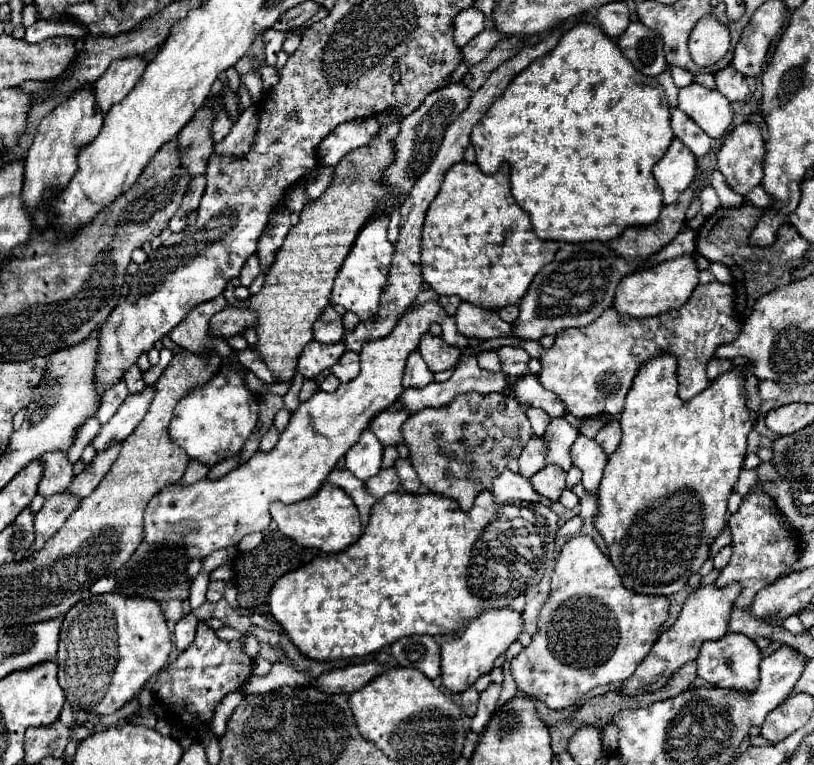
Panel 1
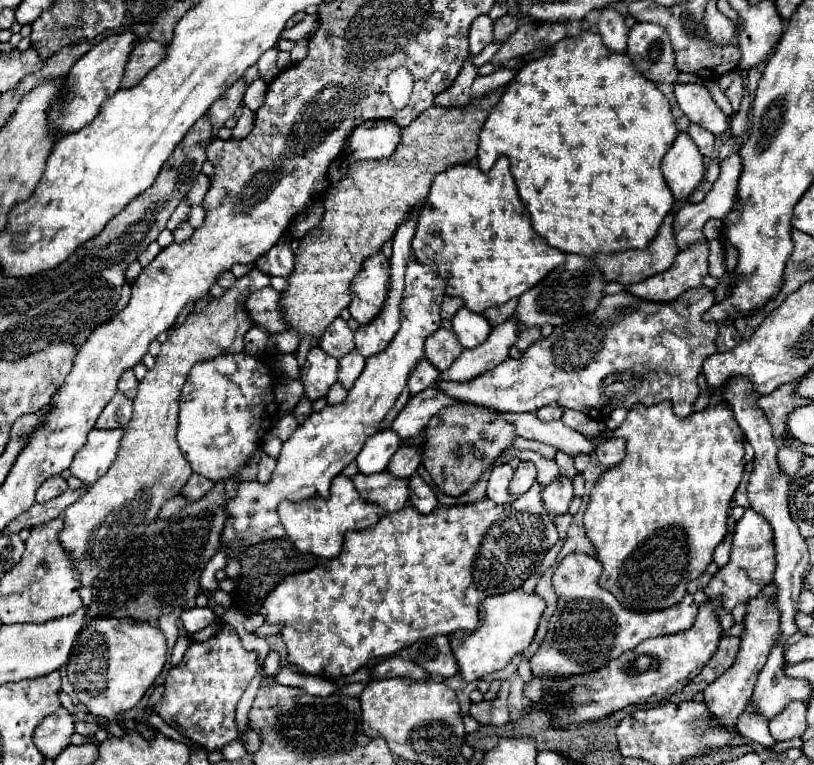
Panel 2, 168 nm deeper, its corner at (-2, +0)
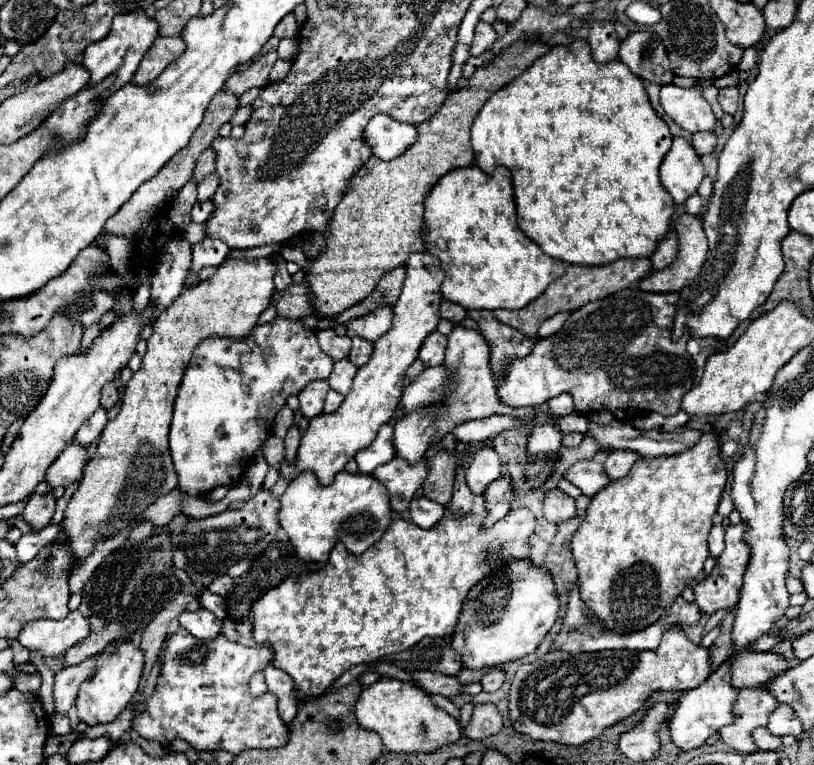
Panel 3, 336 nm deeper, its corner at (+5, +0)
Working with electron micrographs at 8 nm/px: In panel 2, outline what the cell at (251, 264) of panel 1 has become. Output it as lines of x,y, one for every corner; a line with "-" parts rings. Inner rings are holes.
254,268
246,276
236,278
220,298
210,298
204,310
188,314
182,324
174,324
168,332
168,340
162,344
154,368
148,370
138,384
134,412
128,426
124,426
124,438
120,440
116,460
110,470
86,490
84,498
64,512
60,542
72,554
82,584
90,584
102,568
110,566
128,542
144,534
146,526
156,520
160,506
176,496
188,482
192,468
176,442
178,396
196,362
244,350
244,336
254,326
246,310
246,300
254,290
266,286
270,286
270,276

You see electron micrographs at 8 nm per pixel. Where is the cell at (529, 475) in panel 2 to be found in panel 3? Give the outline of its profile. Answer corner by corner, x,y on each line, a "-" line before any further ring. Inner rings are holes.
497,478
497,482
489,484
489,490
485,490
485,502
487,502
487,518
485,526
493,526
497,520
501,520
509,510
513,502
513,486
509,478

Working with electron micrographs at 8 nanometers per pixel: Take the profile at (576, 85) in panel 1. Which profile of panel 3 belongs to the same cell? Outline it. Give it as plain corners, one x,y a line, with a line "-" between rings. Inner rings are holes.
573,40
571,44
565,46
553,46
545,56
537,58
521,76
517,76
513,82
497,90
489,102
483,106
483,110
475,116
473,126
471,126
471,144
475,150
475,162
479,168
485,172
491,172
495,166
505,166
511,170
513,176
513,190
515,190
515,206
519,214
519,226
521,230
541,246
541,250
557,260
563,260
567,264
609,264
619,258
641,258
641,256
651,256
657,240
663,238
663,234
671,228
671,216
673,216
673,198
669,192
663,188
659,180
659,166
667,150
671,148
671,132
669,126
657,116
653,110
649,96
645,92
643,80
637,78
633,72
627,70
621,60
613,60
607,64
599,64
593,60
589,42
587,40

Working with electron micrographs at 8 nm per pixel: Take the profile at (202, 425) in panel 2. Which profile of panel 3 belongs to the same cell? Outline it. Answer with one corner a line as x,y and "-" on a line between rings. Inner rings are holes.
275,318
271,324
255,326
253,330
255,330
255,332
249,334
249,338
243,338
241,342
229,342
229,338
227,338
227,340
225,340
225,338
207,338
205,342
201,342
201,344
195,348
195,360
193,360
193,364
187,366
185,376
183,376
183,380
181,380
181,384
179,384
179,394
177,394
177,400
175,400
175,410
173,410
173,420
171,420
171,432
169,432
169,446
171,446
173,466
175,466
177,474
179,474
179,486
181,486
183,490
187,490
191,496
203,496
203,494
211,492
215,486
235,484
237,478
241,480
249,458
255,456
255,452
259,450
261,442
267,438
269,428
271,428
271,422
273,422
275,414
285,406
287,398
289,398
291,394
299,394
299,392
305,388
307,382
317,380
317,378
327,378
327,376
331,374
333,360
319,348
315,332
303,328
301,322
289,320
289,318

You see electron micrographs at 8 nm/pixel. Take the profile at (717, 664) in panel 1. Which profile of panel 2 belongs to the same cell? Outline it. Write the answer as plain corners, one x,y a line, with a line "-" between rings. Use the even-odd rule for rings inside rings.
748,704
748,708
744,710
744,714
738,718
738,732
766,748
774,746
776,740
770,736
768,732
768,720
764,720
764,716
758,716
758,714
752,714
752,704

